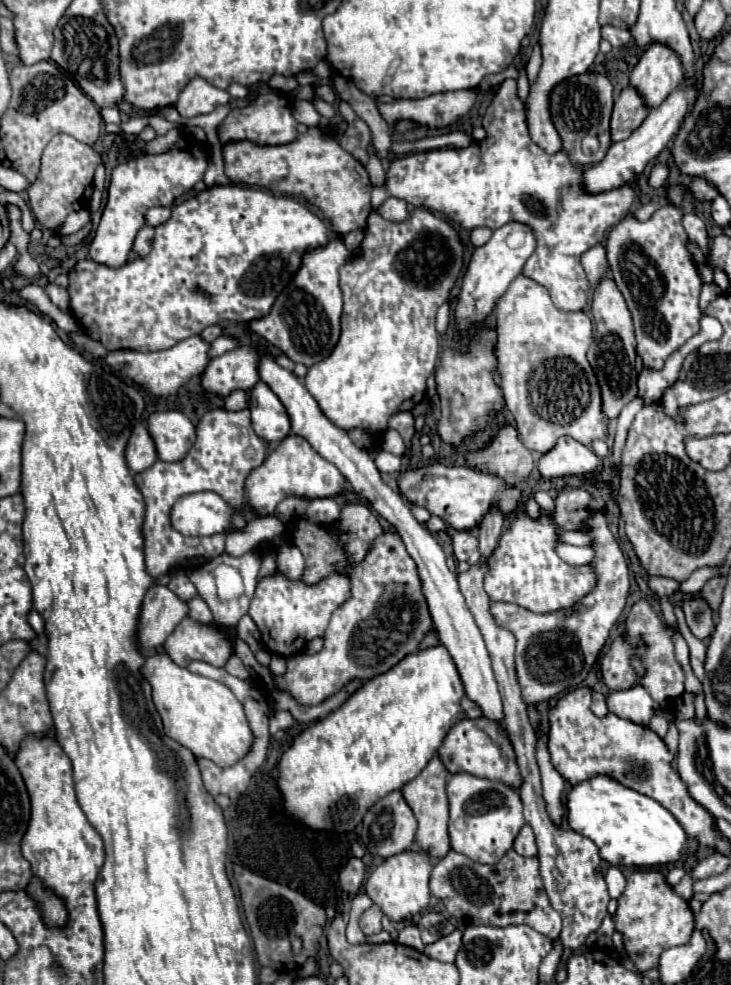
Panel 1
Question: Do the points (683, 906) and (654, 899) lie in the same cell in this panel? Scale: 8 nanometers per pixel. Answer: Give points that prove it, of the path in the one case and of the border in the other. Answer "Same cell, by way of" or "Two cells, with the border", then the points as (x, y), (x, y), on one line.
Same cell, by way of (681, 904)

